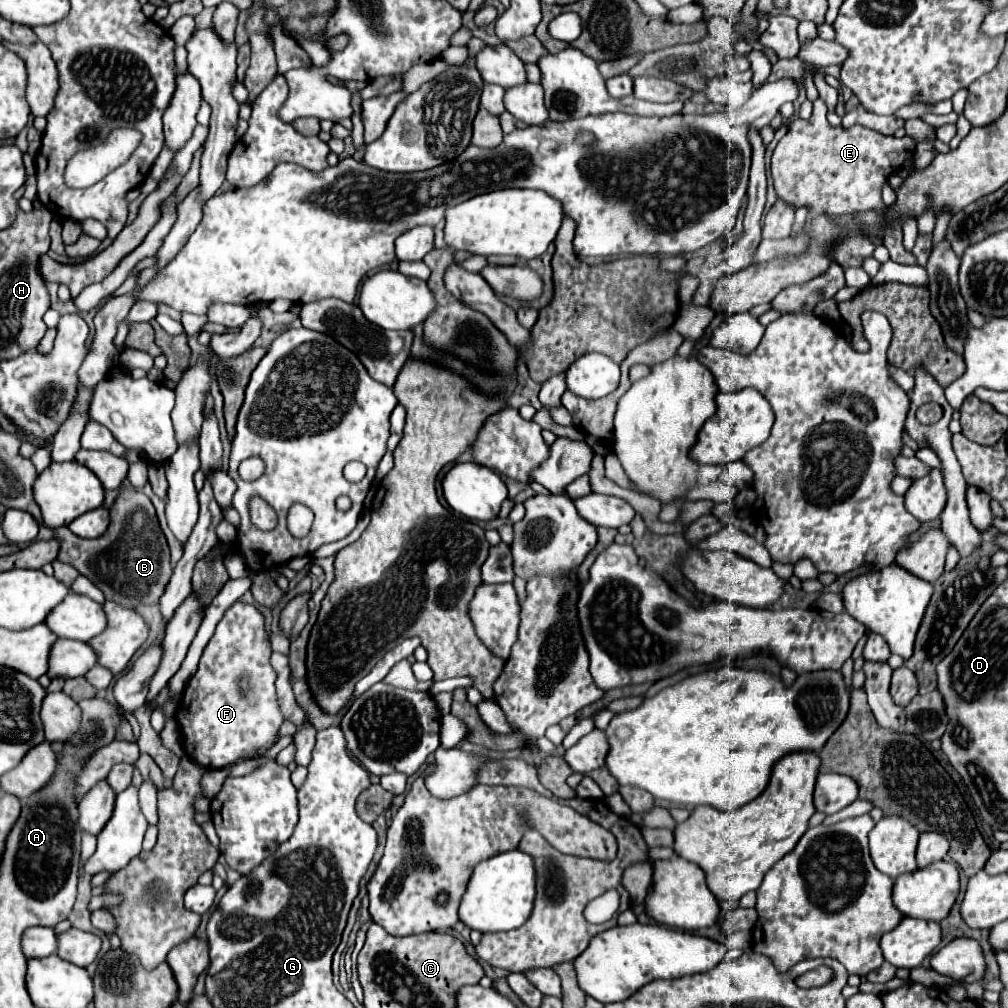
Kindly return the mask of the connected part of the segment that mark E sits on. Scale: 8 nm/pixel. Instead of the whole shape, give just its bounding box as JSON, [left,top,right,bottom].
[771,99,915,217]

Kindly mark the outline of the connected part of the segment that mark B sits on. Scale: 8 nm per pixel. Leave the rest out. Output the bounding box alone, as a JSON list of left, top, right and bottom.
[55,479,171,609]

